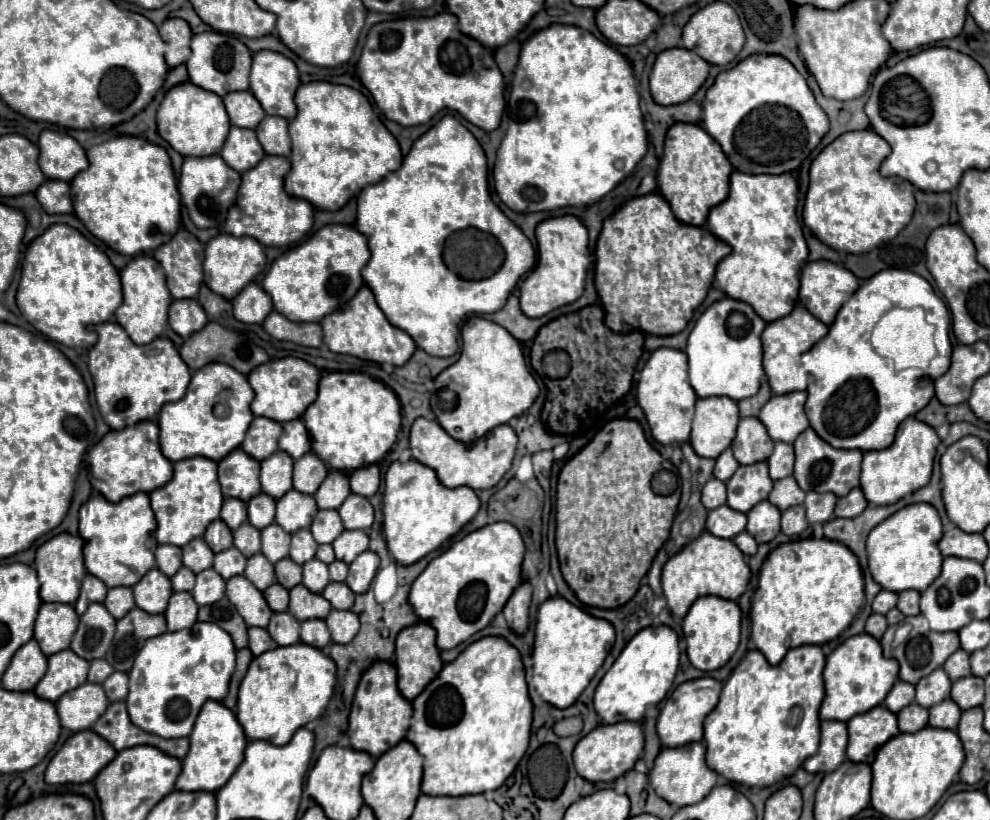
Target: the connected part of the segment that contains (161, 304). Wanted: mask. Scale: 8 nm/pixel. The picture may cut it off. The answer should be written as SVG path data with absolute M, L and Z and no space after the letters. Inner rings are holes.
M137 255L127 263L125 269L121 269L121 283L123 283L123 303L115 311L117 323L127 331L133 343L147 345L167 329L167 311L171 295L167 291L163 267L151 255Z

